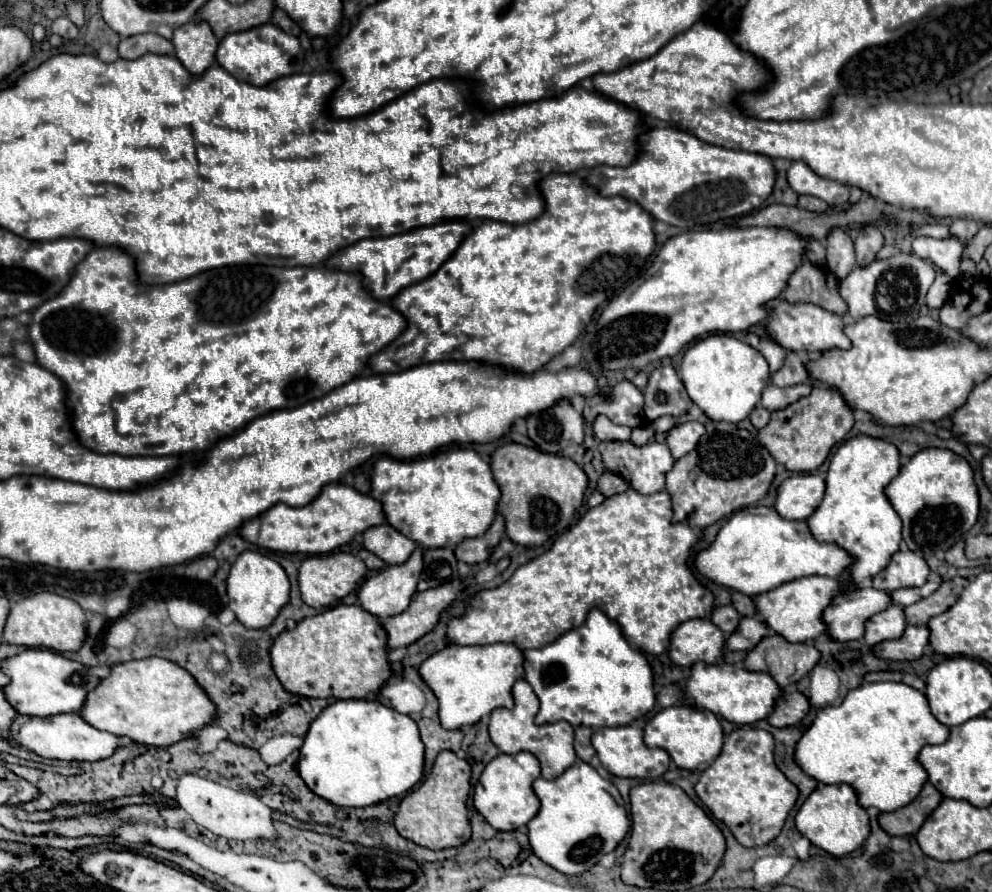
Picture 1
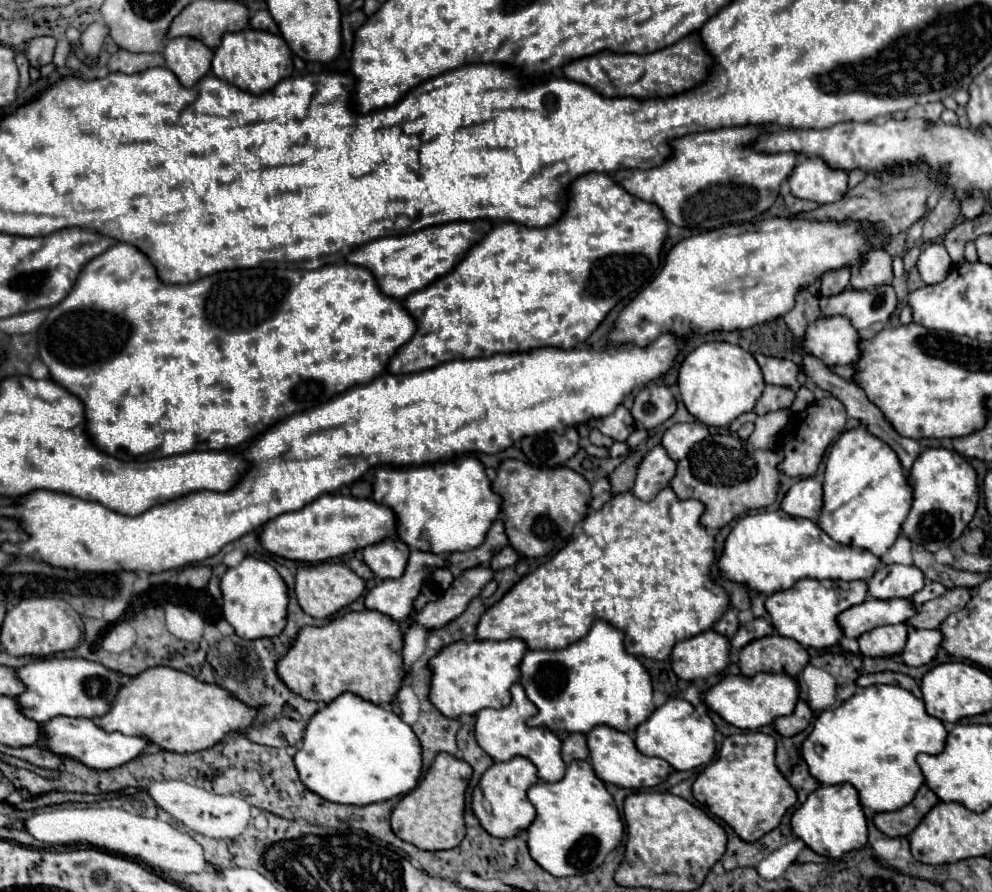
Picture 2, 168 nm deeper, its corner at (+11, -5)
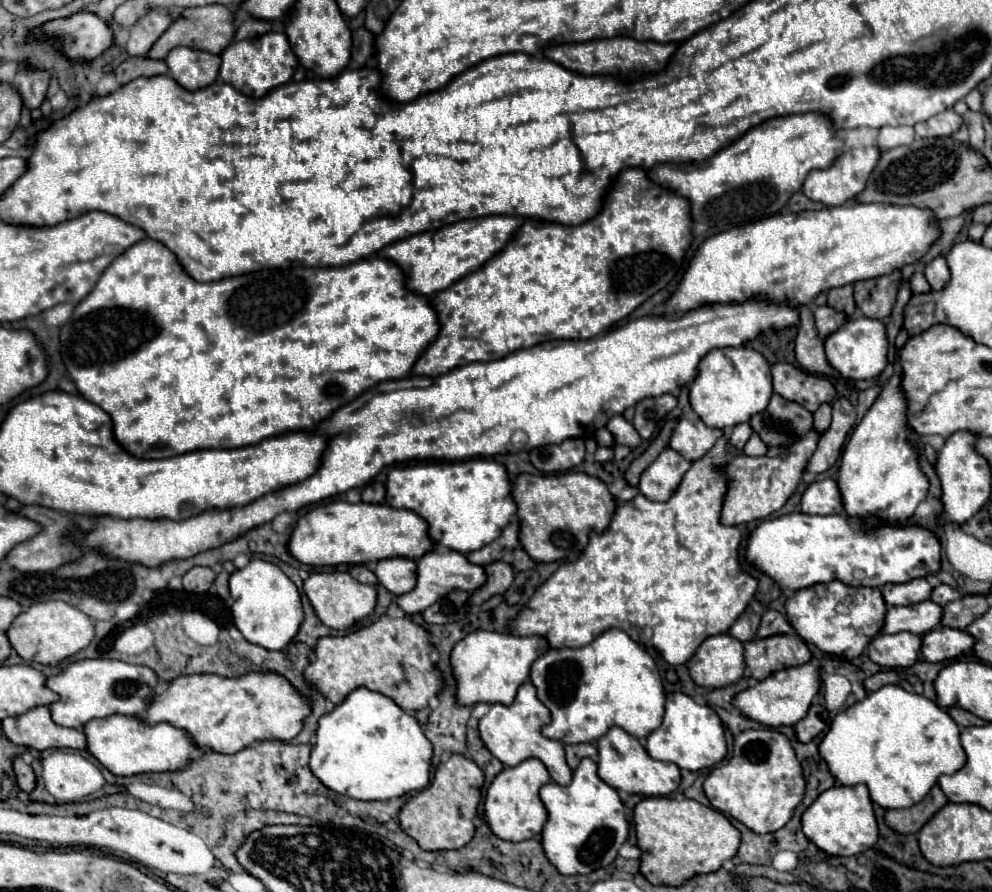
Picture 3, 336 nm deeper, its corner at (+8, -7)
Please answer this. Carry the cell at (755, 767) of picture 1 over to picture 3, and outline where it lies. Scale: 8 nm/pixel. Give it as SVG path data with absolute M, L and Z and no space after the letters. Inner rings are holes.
M749 729L735 737L733 757L709 773L703 789L717 811L735 817L755 833L773 833L793 817L805 793L805 779L791 741L783 733Z

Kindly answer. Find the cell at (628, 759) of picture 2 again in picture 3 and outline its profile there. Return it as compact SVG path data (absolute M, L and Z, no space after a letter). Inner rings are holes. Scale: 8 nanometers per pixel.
M611 727L599 741L599 777L625 793L633 795L647 795L647 797L657 797L657 795L669 795L673 793L679 783L681 783L681 771L675 763L665 763L665 761L655 761L647 755L645 747L627 731L621 727Z

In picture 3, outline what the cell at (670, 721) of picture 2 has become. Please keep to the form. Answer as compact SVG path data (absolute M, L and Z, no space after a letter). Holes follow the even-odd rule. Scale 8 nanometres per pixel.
M669 693L665 703L665 717L657 731L647 737L647 753L659 761L671 761L681 769L699 771L721 763L727 755L725 729L719 715L709 705L699 705L685 693Z

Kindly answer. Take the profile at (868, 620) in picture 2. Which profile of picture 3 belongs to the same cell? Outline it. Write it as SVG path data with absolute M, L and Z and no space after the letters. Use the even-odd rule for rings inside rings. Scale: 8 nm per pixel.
M923 601L919 605L899 607L887 611L887 621L883 625L883 633L901 633L909 631L915 635L925 635L939 627L943 617L943 607L933 601Z

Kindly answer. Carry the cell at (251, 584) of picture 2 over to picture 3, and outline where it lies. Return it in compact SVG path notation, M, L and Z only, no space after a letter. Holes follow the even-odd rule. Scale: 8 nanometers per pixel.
M251 559L243 569L237 569L231 579L231 597L235 611L235 625L243 637L269 651L283 651L291 639L299 633L303 623L303 605L295 583L273 563L263 559Z

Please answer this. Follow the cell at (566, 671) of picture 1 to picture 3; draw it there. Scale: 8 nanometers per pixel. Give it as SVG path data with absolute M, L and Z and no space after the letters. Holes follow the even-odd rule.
M609 629L579 649L549 649L533 663L531 681L537 687L539 701L551 711L551 723L543 727L543 735L561 743L595 743L611 727L621 727L641 739L653 733L663 721L665 689L657 665L653 657L621 629Z

